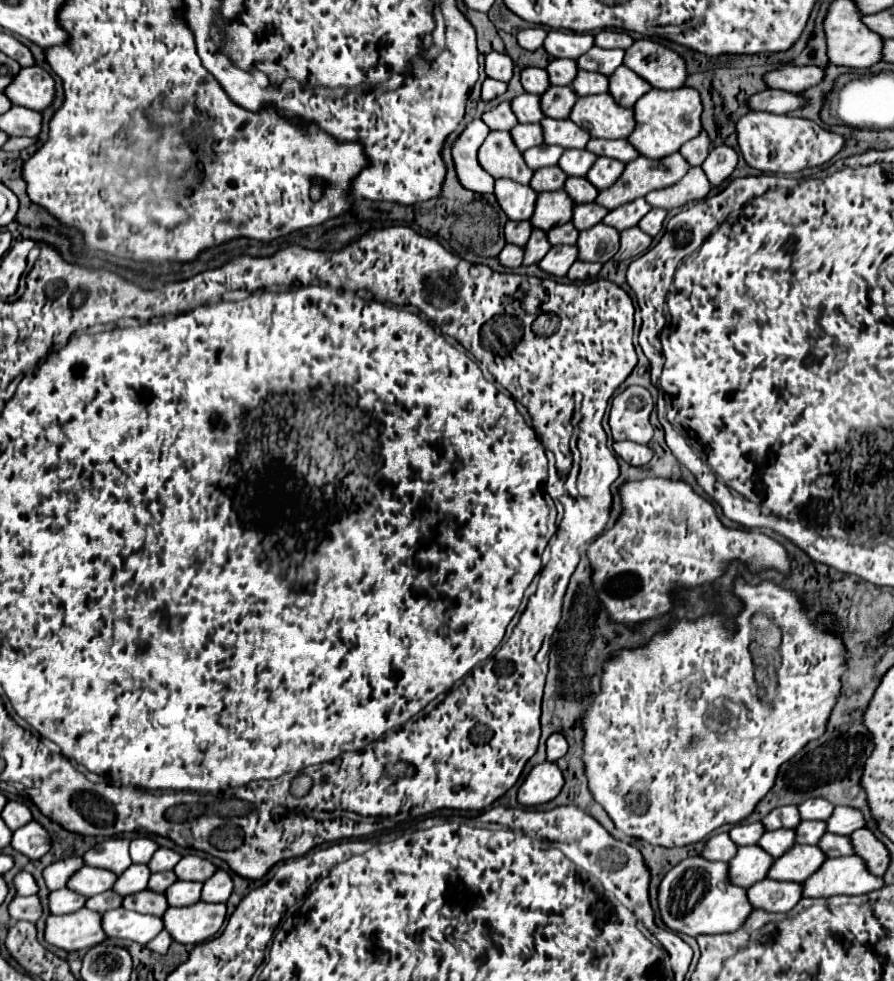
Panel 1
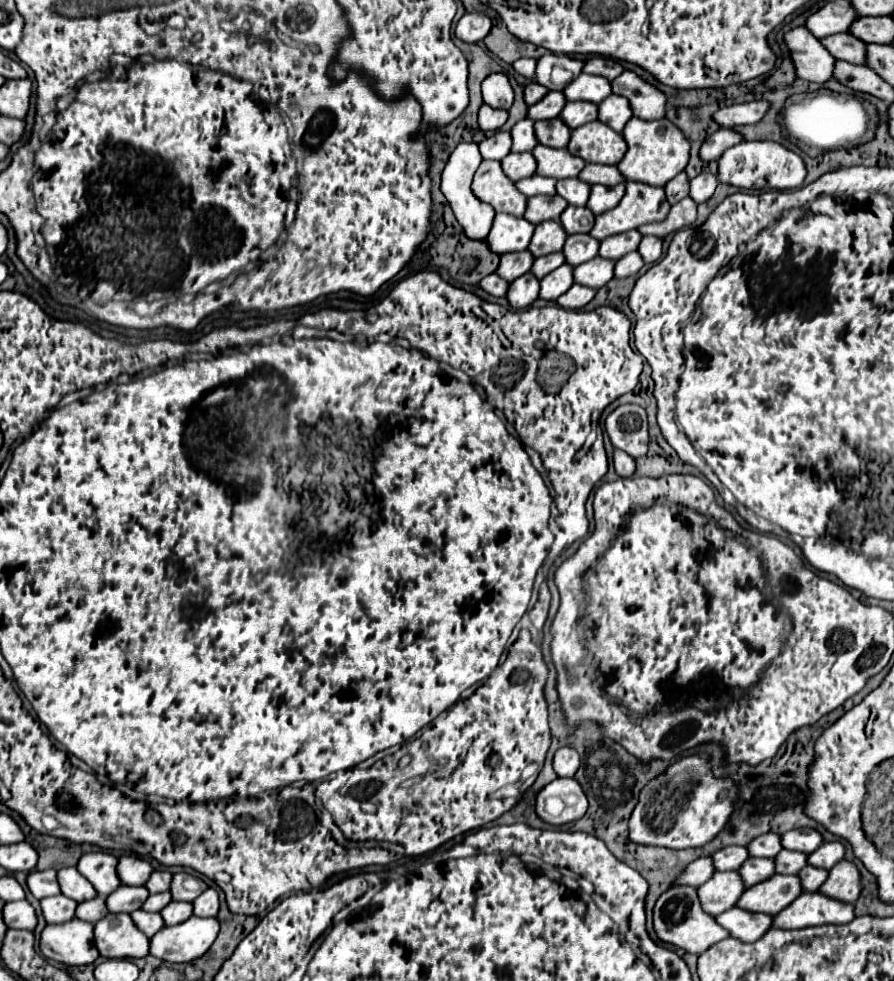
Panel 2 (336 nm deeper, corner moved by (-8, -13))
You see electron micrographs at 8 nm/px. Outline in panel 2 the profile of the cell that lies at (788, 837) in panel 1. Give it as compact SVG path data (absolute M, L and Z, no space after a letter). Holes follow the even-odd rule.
M749 857L739 867L739 877L743 879L745 887L753 887L753 885L769 879L771 875L775 875L773 859L755 859L755 857Z

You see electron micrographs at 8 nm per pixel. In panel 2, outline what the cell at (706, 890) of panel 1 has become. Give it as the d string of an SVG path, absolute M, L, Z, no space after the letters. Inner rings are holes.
M671 887L671 889L667 889L657 899L657 903L653 907L653 927L655 927L657 937L663 943L671 943L671 945L685 949L687 953L695 953L695 955L703 953L711 945L729 937L729 933L723 927L719 927L715 923L715 919L699 907L699 897L697 897L695 887Z

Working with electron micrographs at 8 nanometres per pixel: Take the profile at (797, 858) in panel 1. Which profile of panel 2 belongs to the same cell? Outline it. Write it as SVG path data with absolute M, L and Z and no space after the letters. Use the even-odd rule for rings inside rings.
M773 875L767 881L745 889L735 907L753 913L777 915L783 907L791 905L791 901L795 901L799 893L801 883L797 875Z

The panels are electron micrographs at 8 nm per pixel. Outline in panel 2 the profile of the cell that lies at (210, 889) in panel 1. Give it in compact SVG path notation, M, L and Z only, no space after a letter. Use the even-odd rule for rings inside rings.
M211 887L193 901L193 913L197 917L217 917L217 909L219 909L219 893Z

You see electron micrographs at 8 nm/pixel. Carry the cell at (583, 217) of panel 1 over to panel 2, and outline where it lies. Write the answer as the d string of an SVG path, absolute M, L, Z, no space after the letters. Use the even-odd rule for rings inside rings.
M569 235L567 243L563 247L563 255L565 255L565 263L569 263L571 267L577 267L585 261L591 261L597 255L599 249L599 241L595 241L591 235Z

